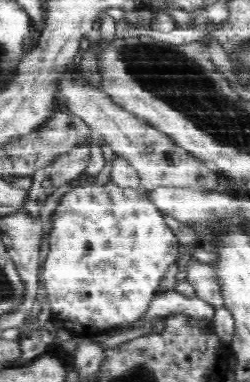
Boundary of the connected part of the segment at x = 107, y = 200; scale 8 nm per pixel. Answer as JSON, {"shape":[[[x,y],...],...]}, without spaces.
{"shape":[[[108,181],[106,184],[101,184],[101,186],[92,185],[87,182],[82,187],[71,188],[68,193],[62,196],[60,204],[51,218],[52,227],[48,235],[50,240],[49,252],[47,258],[45,258],[45,262],[42,264],[42,276],[44,277],[44,286],[48,292],[50,310],[58,321],[58,324],[66,328],[67,331],[72,331],[79,336],[91,337],[92,335],[99,335],[101,330],[104,331],[112,327],[127,326],[147,317],[148,308],[158,294],[157,290],[159,290],[161,280],[169,272],[169,266],[178,260],[179,254],[177,248],[180,246],[176,232],[166,221],[167,216],[164,212],[161,212],[161,209],[151,200],[148,194],[149,192],[141,188],[141,186],[137,188],[122,187],[113,181]]]}

